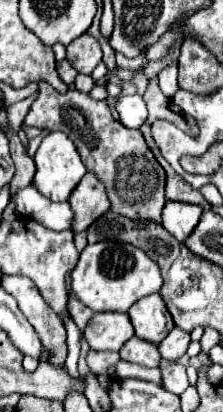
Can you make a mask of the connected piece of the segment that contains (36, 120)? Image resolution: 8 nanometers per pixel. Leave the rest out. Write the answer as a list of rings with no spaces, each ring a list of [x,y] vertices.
[[[40,82],[38,86],[40,94],[26,114],[24,124],[40,130],[62,130],[74,142],[88,172],[96,174],[106,186],[114,214],[122,214],[130,220],[152,220],[160,224],[160,214],[166,202],[166,176],[152,150],[146,146],[140,130],[122,128],[122,124],[110,114],[106,102],[92,100],[84,92],[68,90],[66,94],[60,94],[46,82]]]

